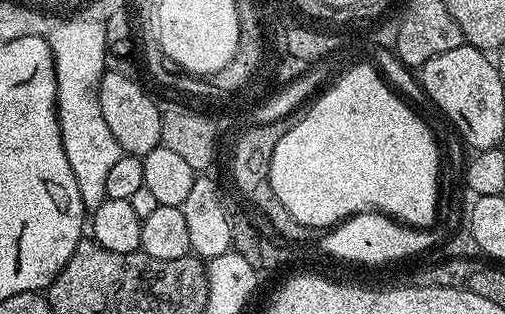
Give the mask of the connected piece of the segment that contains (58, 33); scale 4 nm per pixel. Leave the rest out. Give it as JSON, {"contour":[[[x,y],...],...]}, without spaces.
{"contour":[[[74,16],[68,23],[60,23],[48,36],[50,51],[54,54],[54,71],[58,81],[58,123],[62,129],[64,154],[68,156],[68,164],[72,164],[72,176],[76,176],[76,188],[80,188],[80,200],[86,205],[87,211],[93,212],[107,199],[108,175],[116,160],[123,156],[120,144],[116,144],[116,136],[108,129],[104,120],[104,112],[100,112],[100,80],[108,69],[106,46],[108,33],[101,21],[93,22],[90,18]]]}

